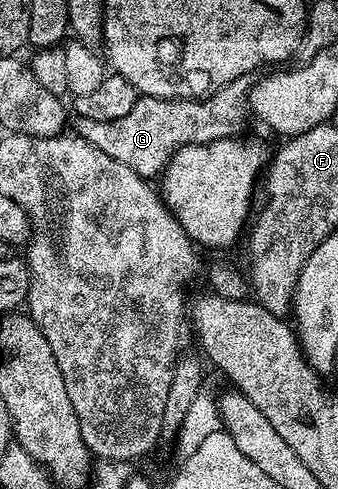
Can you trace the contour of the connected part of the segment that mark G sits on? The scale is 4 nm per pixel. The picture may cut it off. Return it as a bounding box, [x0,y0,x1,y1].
[76,78,249,179]

